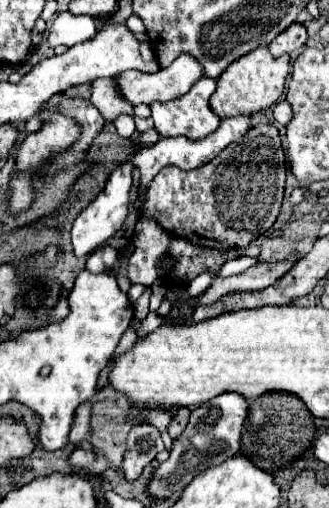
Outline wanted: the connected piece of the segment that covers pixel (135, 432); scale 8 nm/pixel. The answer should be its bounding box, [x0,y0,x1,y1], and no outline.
[123,424,163,480]

